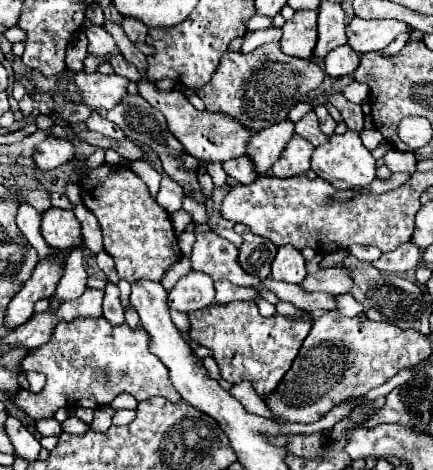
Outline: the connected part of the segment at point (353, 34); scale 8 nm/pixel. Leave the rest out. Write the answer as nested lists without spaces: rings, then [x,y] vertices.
[[[353,18],[347,32],[347,44],[359,54],[387,48],[399,34],[409,34],[413,28],[401,20],[363,20]]]

